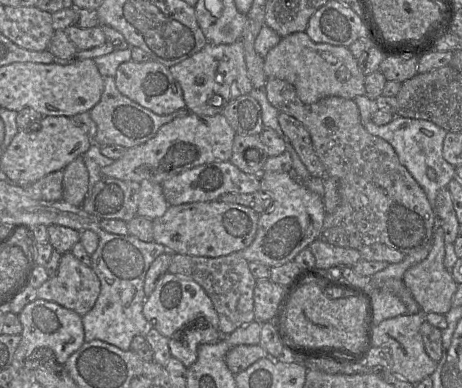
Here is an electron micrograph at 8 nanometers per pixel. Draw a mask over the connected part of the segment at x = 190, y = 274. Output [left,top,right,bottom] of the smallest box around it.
[168,253,256,335]

